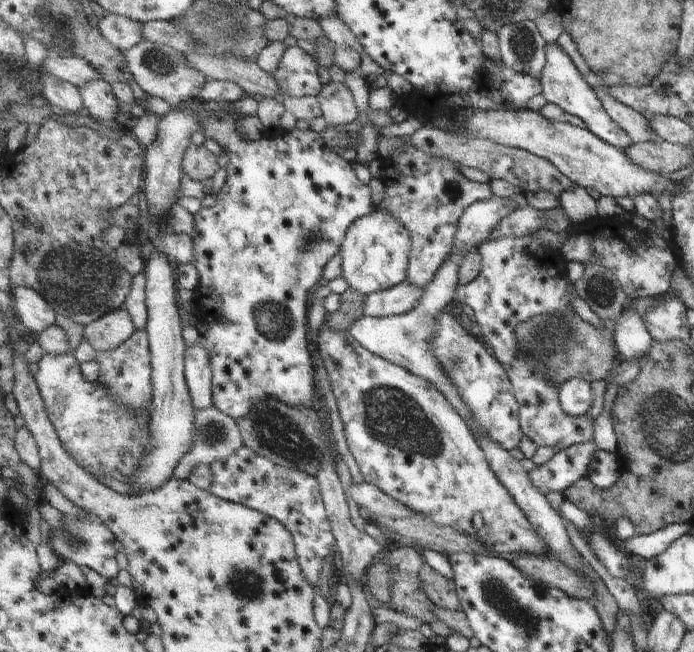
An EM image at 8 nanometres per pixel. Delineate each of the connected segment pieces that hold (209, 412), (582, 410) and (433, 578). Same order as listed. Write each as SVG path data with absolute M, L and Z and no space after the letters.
M214 405L207 409L194 410L195 437L192 448L183 456L174 471L176 479L186 480L187 476L200 465L210 466L213 462L230 458L244 446L244 439L237 421L220 412Z
M582 379L563 382L558 387L558 404L563 414L569 417L585 415L590 408L593 396L589 383Z
M427 562L423 564L419 572L422 590L431 600L433 605L451 611L462 611L461 600L454 581L444 578L441 573L435 571Z

